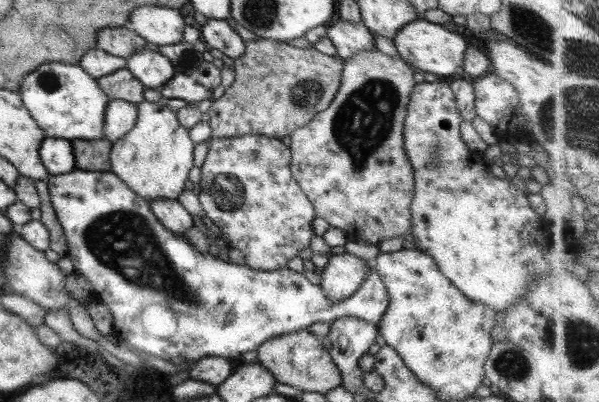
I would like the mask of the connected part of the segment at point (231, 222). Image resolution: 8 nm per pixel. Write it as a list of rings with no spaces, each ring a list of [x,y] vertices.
[[[247,134],[233,138],[214,138],[208,141],[207,155],[200,166],[200,192],[198,201],[205,216],[221,230],[228,248],[237,248],[243,253],[245,265],[262,271],[276,271],[302,248],[307,248],[309,239],[315,236],[311,221],[315,218],[313,205],[299,188],[290,173],[290,148],[280,139]]]

